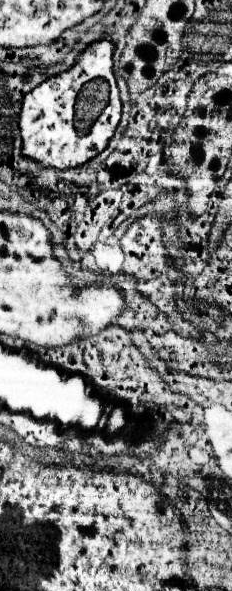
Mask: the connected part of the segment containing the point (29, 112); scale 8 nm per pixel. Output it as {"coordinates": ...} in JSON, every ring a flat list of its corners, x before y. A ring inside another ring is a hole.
{"coordinates":[[106,39,92,43,86,47,84,53,78,55,76,65,56,77,50,77,36,89,24,95,22,107,20,107,20,137,22,137,22,155,40,163,46,169,72,169,80,167,86,161,94,159,98,153,102,153,108,147,108,141,112,139,116,125,120,121,120,93,116,87,116,77,112,73,112,53,114,45],[92,79,104,79,110,85,110,101,106,109,100,113,96,123,92,125,88,135,78,135,74,129,74,103,80,93,80,87]]}

